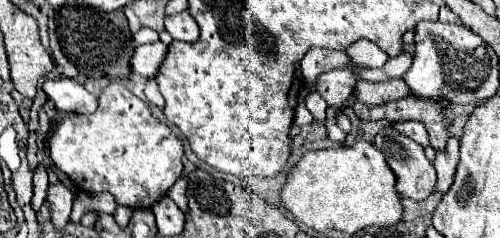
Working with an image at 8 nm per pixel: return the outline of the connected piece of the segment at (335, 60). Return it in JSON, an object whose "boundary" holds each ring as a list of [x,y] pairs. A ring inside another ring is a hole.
{"boundary":[[[311,48],[305,58],[301,60],[303,78],[309,88],[315,86],[315,80],[319,74],[335,68],[345,68],[349,64],[349,58],[341,50],[323,50],[323,48]]]}

